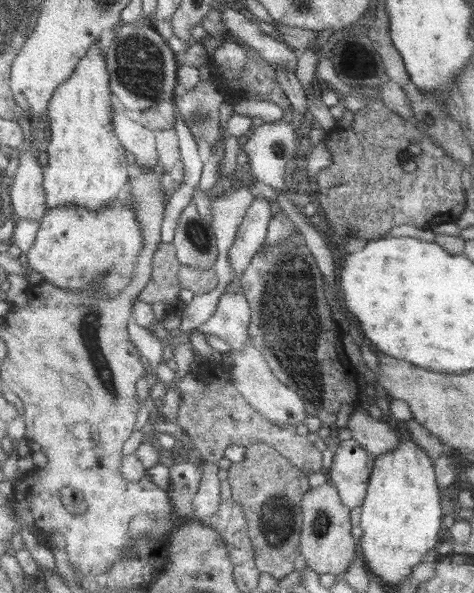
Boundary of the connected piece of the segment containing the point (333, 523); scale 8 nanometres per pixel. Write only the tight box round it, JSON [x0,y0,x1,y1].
[300,482,358,575]

